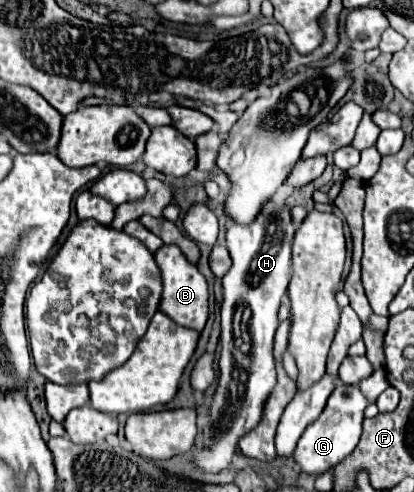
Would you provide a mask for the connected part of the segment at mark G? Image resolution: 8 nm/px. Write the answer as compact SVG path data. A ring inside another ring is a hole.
M338 384L334 388L324 412L312 426L306 428L306 432L302 434L294 450L294 460L300 466L302 474L308 474L308 476L324 474L332 470L336 464L340 464L356 448L362 434L362 418L364 418L362 414L366 406L368 406L368 400L364 398L358 386Z

